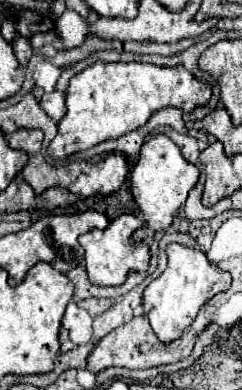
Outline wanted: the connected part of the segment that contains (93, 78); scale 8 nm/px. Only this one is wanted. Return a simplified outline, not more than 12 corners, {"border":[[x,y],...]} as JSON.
{"border":[[95,62],[71,78],[47,152],[67,158],[193,112],[211,86],[183,66]]}

